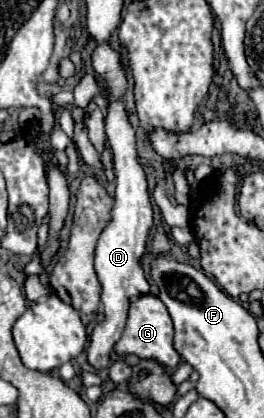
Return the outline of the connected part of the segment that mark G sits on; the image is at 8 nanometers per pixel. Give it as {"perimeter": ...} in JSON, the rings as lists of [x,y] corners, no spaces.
{"perimeter":[[[141,295],[131,301],[129,319],[123,331],[123,337],[115,343],[115,353],[121,357],[137,355],[139,359],[157,359],[165,367],[177,367],[181,357],[173,347],[173,321],[169,317],[167,307],[155,295]]]}

